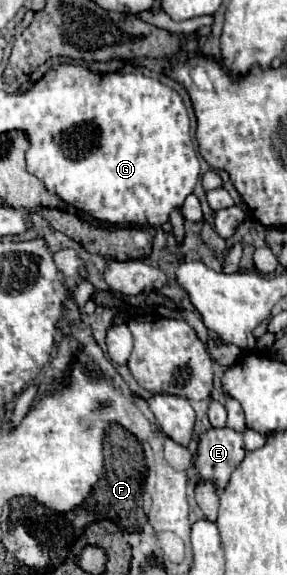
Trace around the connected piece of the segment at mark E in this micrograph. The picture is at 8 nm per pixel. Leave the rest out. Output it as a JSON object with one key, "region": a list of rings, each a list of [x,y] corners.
{"region":[[[208,429],[198,441],[196,471],[200,479],[214,479],[222,493],[232,471],[242,463],[246,451],[242,433],[232,429]]]}

